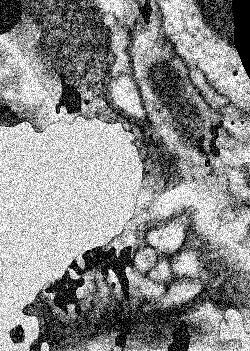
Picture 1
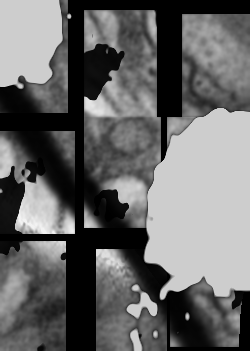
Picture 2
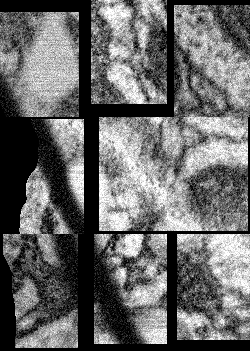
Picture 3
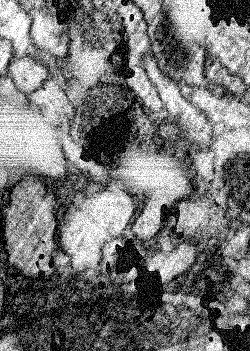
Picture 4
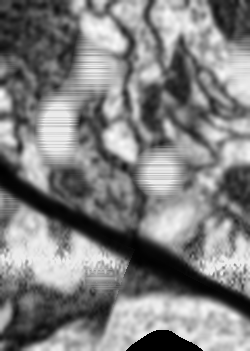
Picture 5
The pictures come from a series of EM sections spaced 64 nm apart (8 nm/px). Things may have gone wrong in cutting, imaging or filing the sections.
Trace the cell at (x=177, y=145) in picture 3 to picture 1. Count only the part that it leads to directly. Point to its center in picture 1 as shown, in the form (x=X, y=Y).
(x=195, y=165)

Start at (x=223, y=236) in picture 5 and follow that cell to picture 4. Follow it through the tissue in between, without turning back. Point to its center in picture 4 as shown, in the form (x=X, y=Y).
(x=238, y=247)

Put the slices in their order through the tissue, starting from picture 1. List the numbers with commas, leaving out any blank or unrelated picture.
1, 5, 3, 4, 2

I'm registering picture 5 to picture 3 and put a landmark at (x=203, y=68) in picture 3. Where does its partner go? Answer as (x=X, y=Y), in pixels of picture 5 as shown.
(x=205, y=59)

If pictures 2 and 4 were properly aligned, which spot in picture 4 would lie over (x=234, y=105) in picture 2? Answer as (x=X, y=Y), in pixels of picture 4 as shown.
(x=243, y=88)

